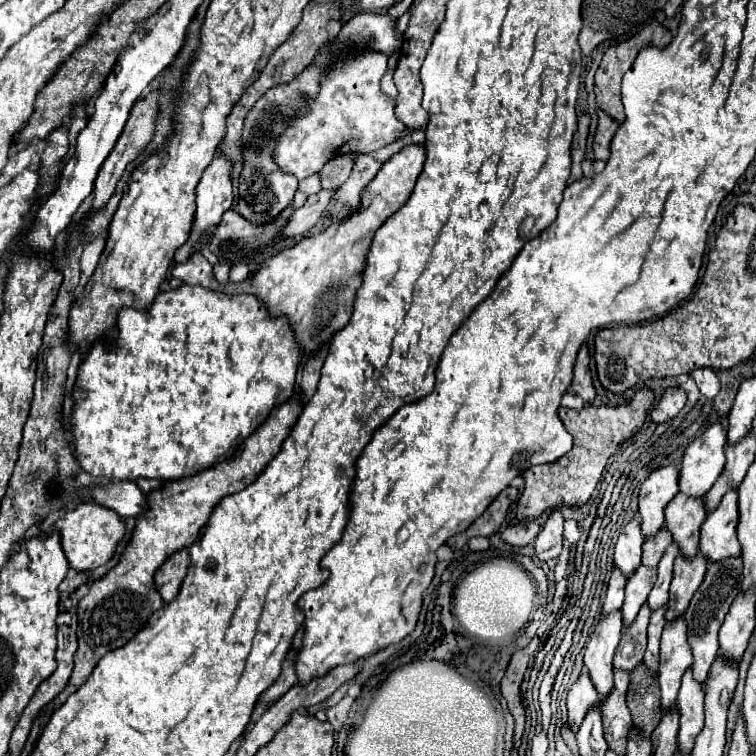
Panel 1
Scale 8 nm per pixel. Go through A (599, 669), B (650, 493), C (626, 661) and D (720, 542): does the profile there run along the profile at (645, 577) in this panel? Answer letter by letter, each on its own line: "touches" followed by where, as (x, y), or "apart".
A: touches (622, 616)
B: apart
C: touches (636, 614)
D: apart

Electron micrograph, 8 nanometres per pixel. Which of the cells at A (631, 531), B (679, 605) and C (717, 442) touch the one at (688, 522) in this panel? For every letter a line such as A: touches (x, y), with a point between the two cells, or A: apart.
A: apart
B: touches (688, 557)
C: touches (690, 496)

